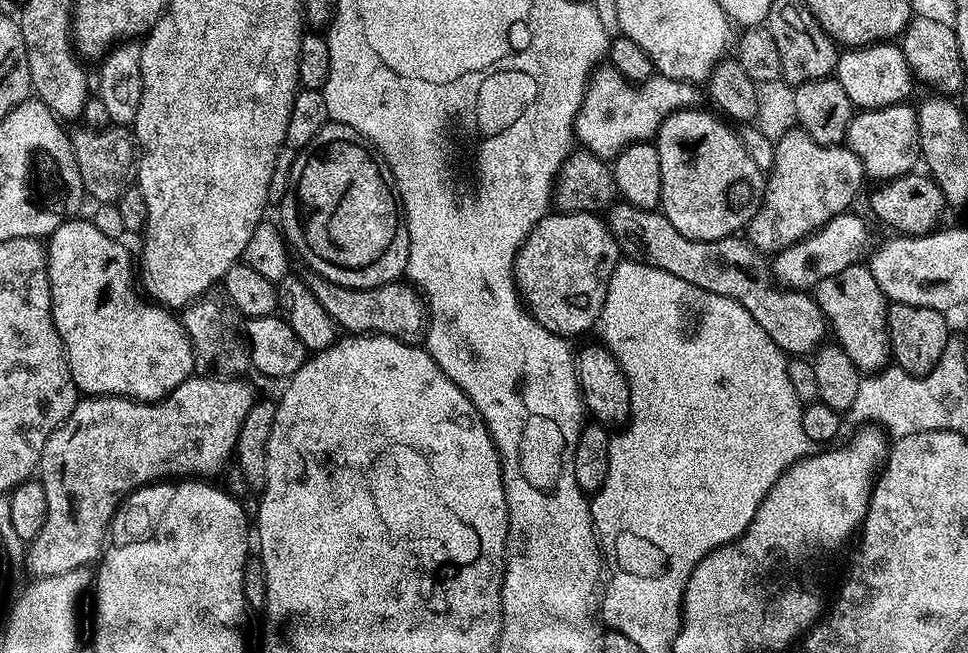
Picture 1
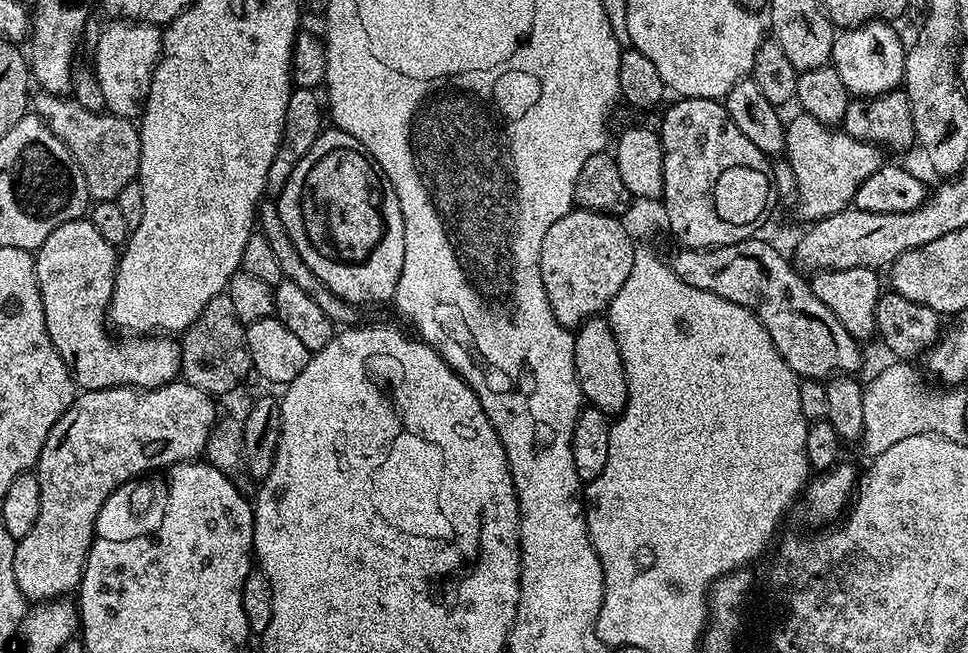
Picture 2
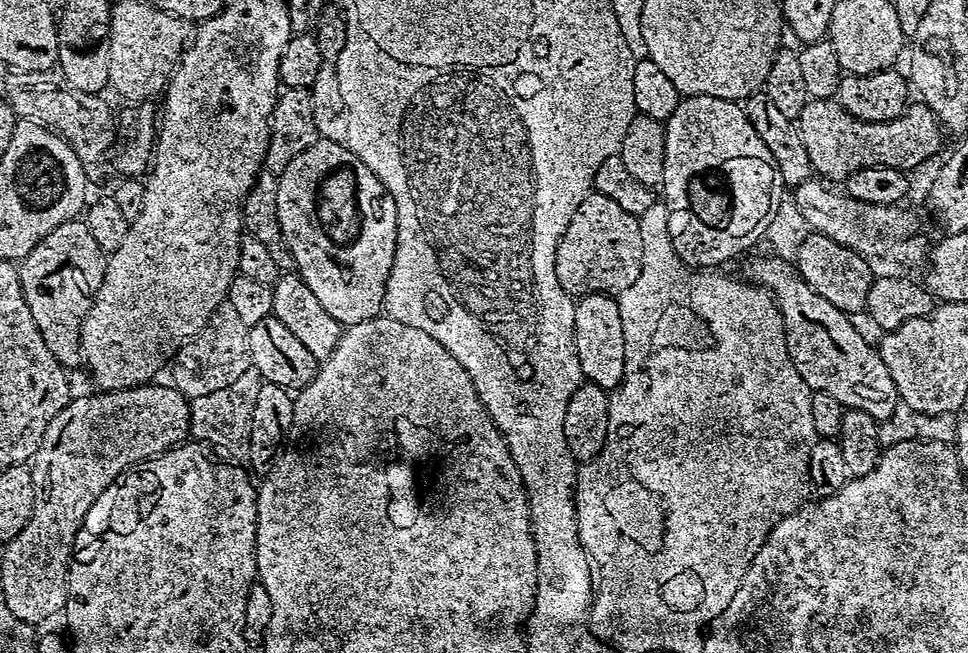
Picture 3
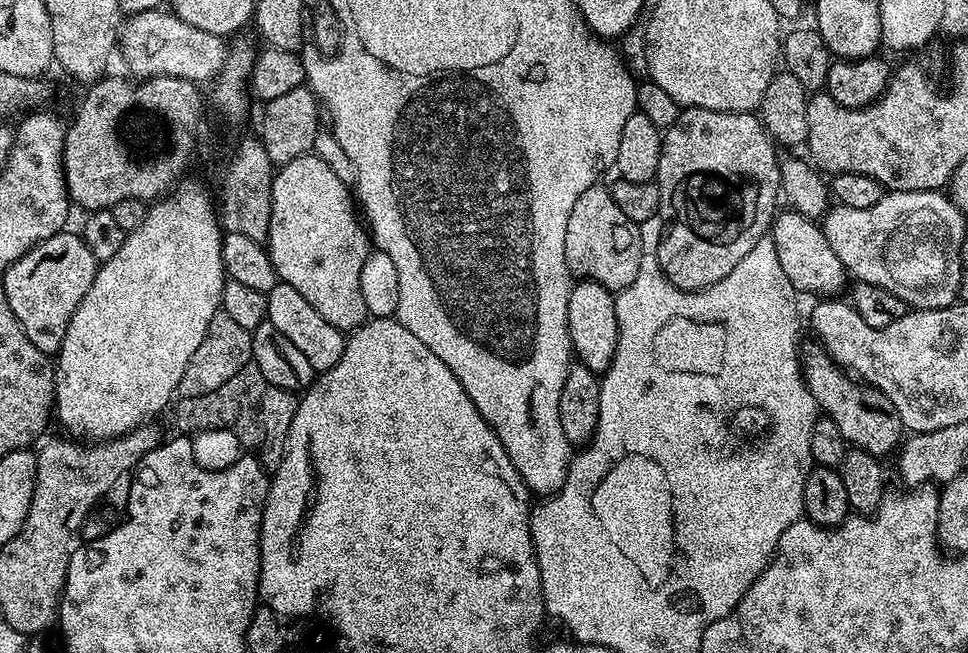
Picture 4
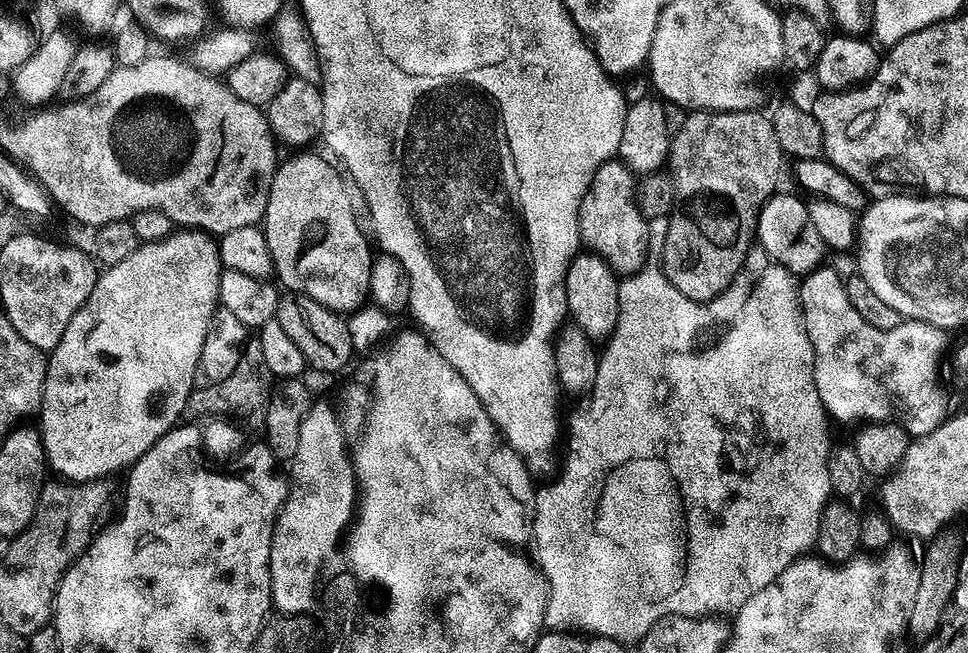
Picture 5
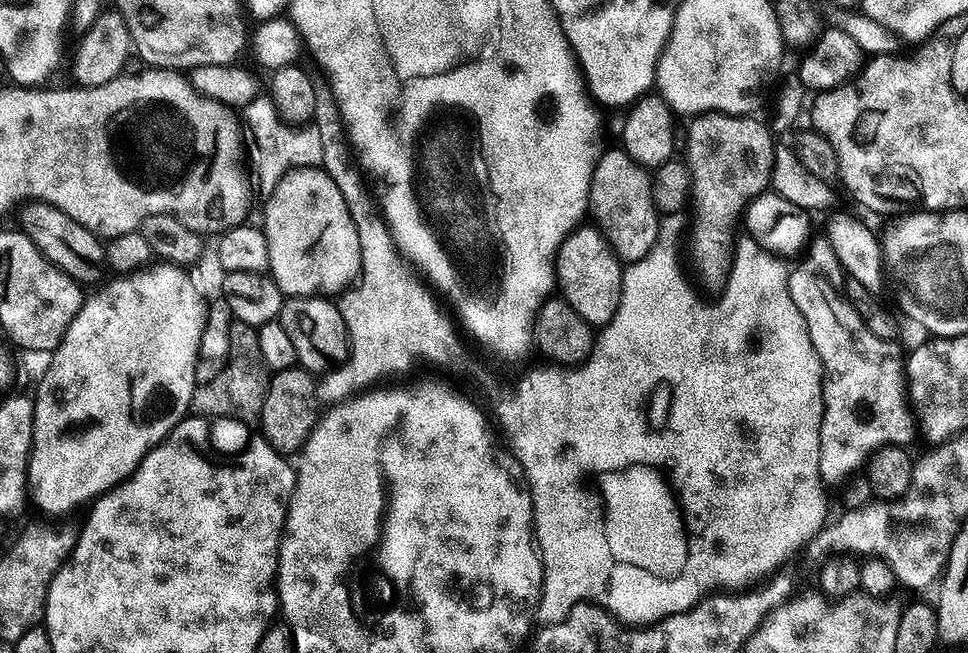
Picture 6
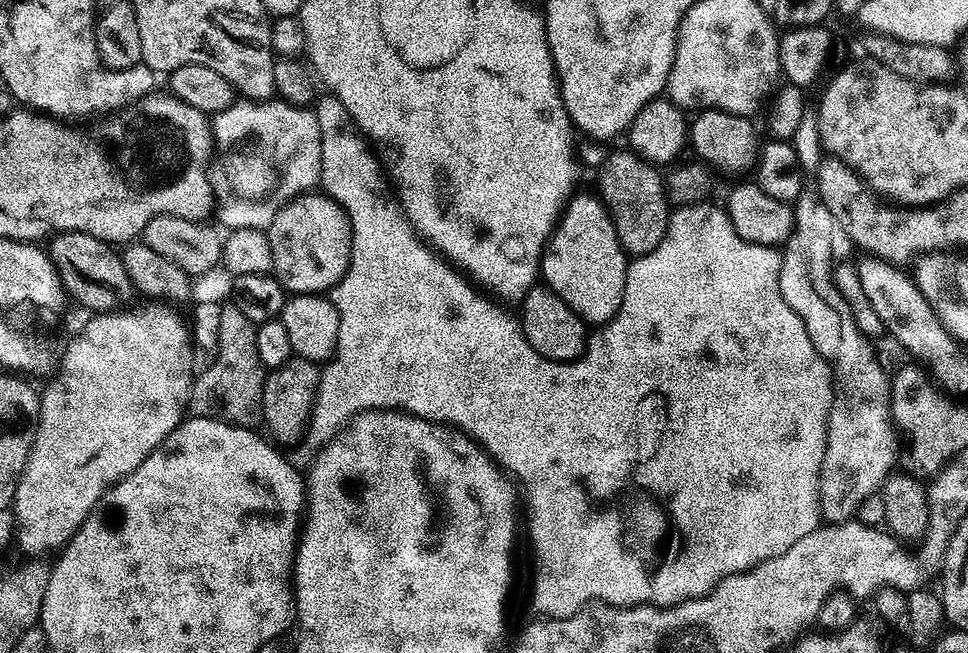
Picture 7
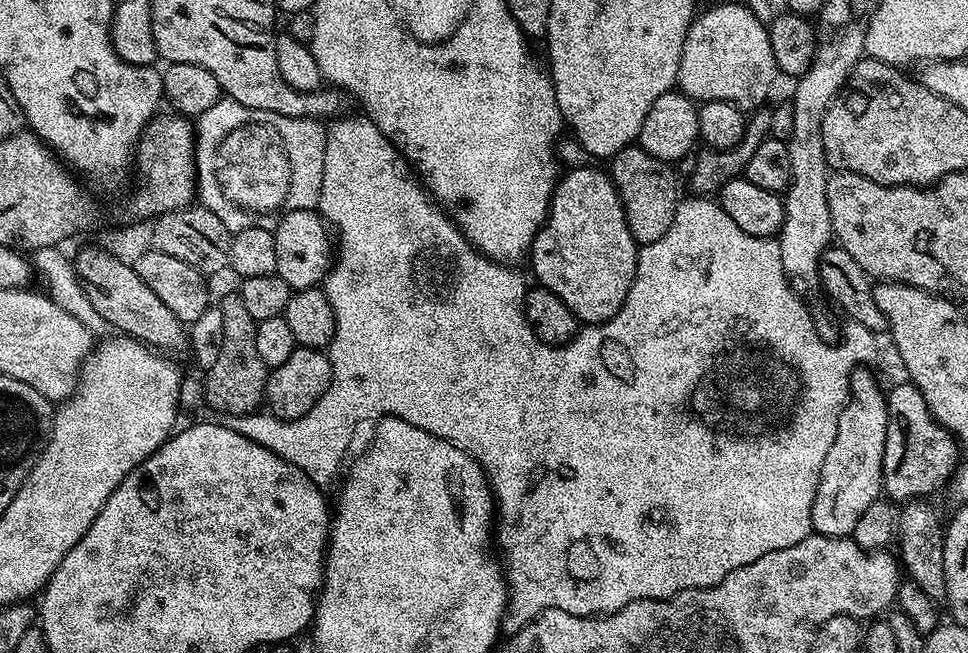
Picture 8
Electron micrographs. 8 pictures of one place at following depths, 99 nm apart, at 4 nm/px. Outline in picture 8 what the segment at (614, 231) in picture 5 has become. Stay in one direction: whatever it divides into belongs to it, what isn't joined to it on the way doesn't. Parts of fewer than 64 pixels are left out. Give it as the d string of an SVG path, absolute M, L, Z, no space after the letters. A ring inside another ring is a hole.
M639 146L624 148L618 155L611 157L610 175L613 186L618 190L620 200L624 203L624 213L630 234L643 246L650 242L658 242L666 230L670 230L670 222L674 222L674 210L678 203L676 196L676 180L678 176L672 172L665 161L654 158L646 149Z

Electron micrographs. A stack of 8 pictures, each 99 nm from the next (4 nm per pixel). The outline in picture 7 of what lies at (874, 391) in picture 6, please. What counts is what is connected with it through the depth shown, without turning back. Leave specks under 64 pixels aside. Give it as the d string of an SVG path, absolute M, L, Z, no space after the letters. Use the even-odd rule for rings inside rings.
M801 195L794 204L792 233L782 245L780 293L786 306L790 306L790 310L802 318L814 350L818 350L818 354L828 361L832 369L834 395L832 409L828 411L828 437L824 461L820 467L820 514L827 523L843 524L856 516L858 506L865 503L893 471L892 463L898 460L898 433L892 423L890 372L880 365L876 348L872 345L875 343L858 330L854 314L850 314L850 306L846 306L846 298L842 298L836 288L832 260L832 232L837 231L836 219L830 210L826 210L823 200L812 196Z

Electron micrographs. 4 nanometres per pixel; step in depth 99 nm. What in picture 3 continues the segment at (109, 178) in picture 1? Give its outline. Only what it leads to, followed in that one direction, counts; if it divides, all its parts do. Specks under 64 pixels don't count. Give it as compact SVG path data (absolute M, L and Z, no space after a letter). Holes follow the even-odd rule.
M55 71L16 72L8 75L12 76L5 78L2 95L8 100L13 114L61 136L74 150L74 154L78 154L85 170L95 174L100 163L108 155L108 159L113 155L118 144L118 120L112 117L112 108L103 100L103 95L74 90L74 86L70 86L70 82L66 82L66 78Z

